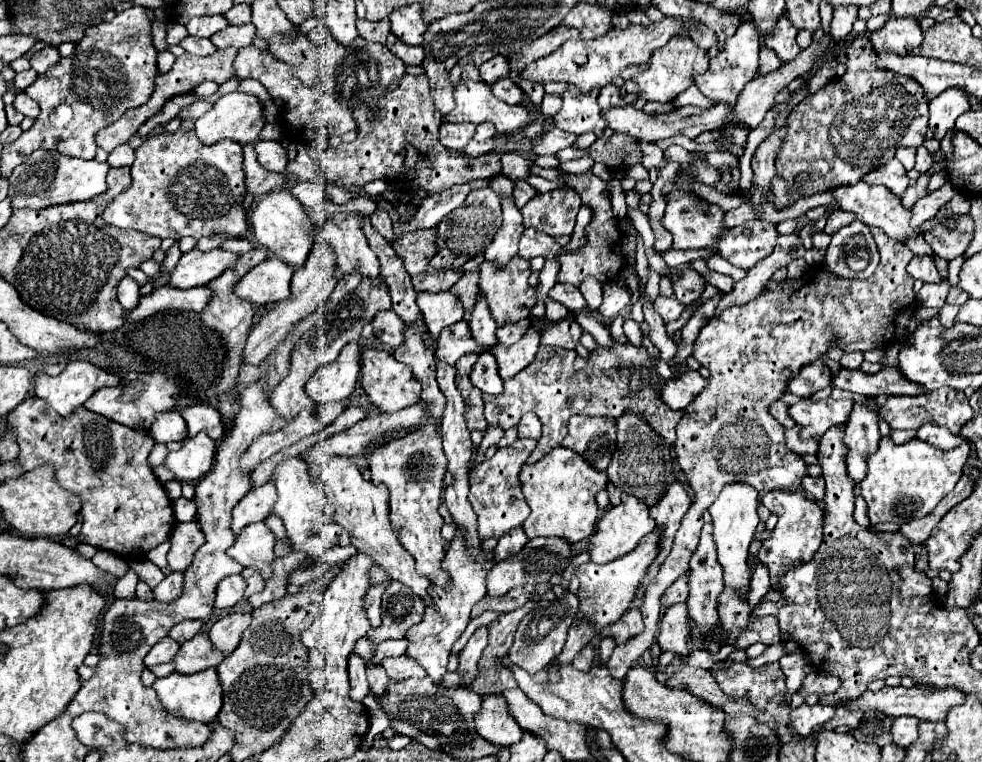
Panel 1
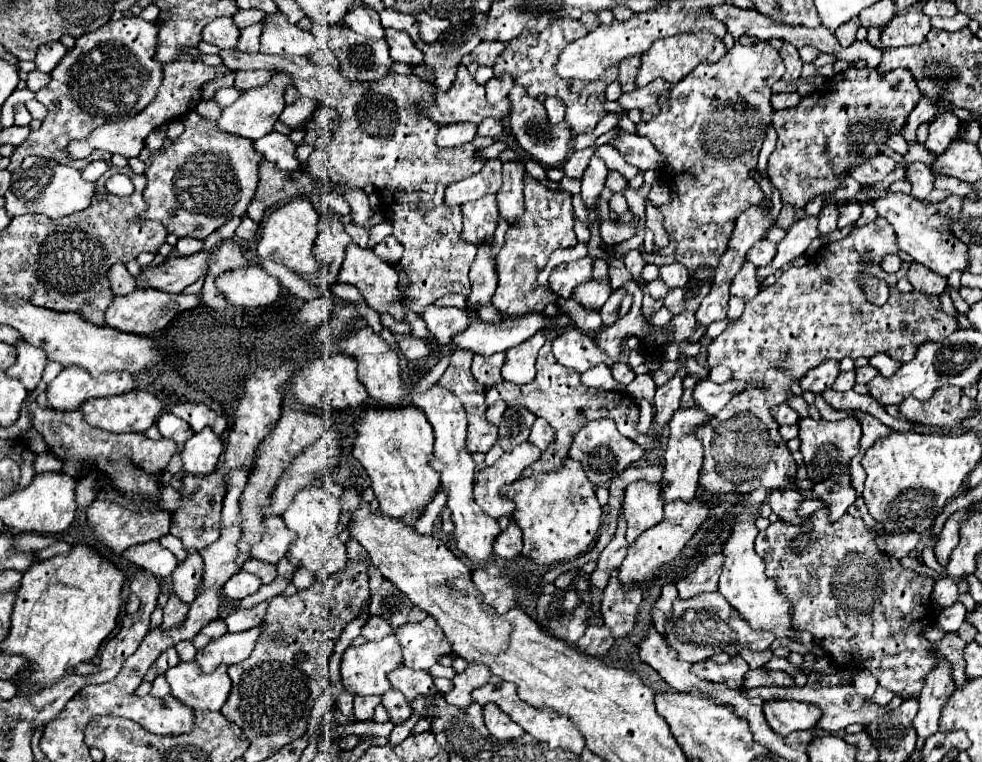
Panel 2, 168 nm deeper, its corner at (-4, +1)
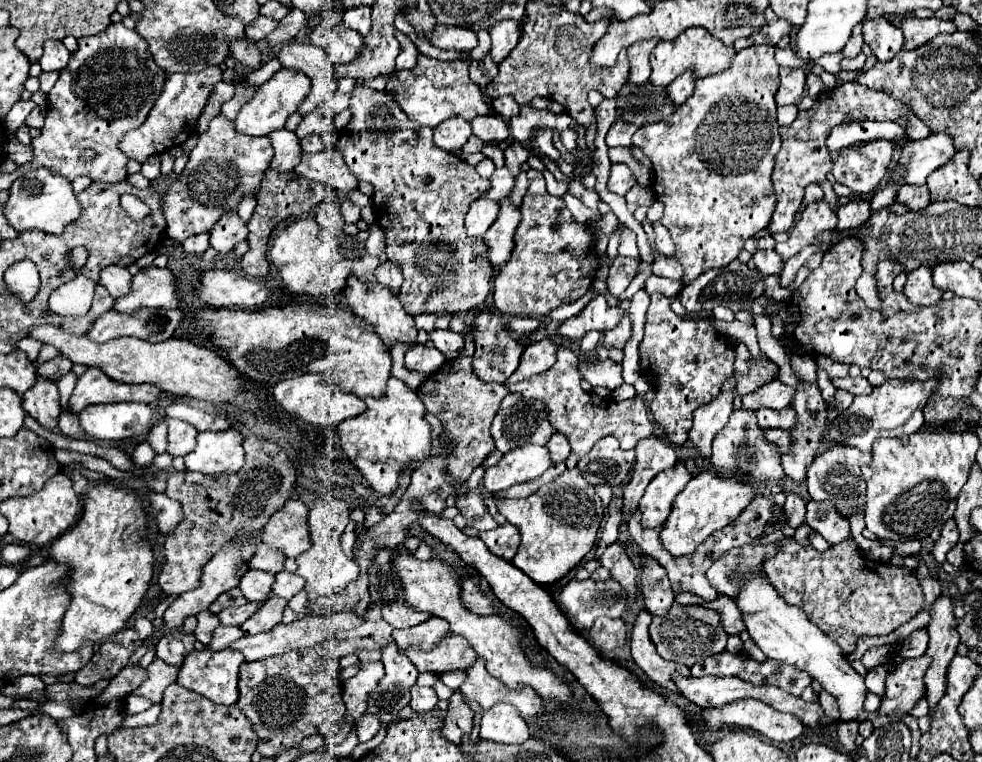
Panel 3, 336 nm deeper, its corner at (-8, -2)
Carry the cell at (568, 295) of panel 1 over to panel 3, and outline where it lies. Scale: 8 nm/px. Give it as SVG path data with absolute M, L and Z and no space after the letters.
M617 255L607 278L608 291L615 297L619 297L635 276L639 273L640 261L633 261L629 257Z

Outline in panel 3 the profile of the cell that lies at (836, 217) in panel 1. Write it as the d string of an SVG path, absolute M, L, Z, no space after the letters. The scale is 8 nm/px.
M853 199L847 205L841 205L837 209L837 217L839 217L839 223L837 223L839 231L859 227L859 225L863 225L871 217L869 201L867 199Z

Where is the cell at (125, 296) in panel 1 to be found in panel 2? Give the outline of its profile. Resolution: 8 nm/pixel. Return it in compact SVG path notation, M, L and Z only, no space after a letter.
M115 264L111 266L111 270L107 272L107 278L111 282L111 290L115 296L123 296L123 294L131 294L135 290L135 280L133 276L127 272L125 264Z

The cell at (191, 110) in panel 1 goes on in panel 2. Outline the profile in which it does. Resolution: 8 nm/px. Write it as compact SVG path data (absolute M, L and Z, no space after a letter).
M231 86L231 88L223 88L223 90L219 90L219 92L215 94L215 102L217 102L221 108L225 108L225 106L233 104L239 96L241 96L241 90L235 88L235 86Z

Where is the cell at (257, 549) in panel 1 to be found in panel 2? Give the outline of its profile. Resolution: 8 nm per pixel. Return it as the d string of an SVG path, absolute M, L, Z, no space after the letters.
M281 516L267 518L265 534L251 548L251 558L257 558L257 560L269 562L269 564L277 564L281 558L287 556L287 550L293 540L295 540L295 534L285 526Z

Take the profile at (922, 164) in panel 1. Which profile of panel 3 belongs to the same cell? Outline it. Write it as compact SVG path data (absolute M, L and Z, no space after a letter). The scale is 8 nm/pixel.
M903 185L897 191L897 199L895 201L905 203L913 211L919 211L919 209L923 209L923 207L927 207L931 203L927 185Z

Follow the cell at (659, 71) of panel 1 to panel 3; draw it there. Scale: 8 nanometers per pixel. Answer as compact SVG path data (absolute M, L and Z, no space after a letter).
M691 27L691 29L683 31L675 41L661 41L653 49L653 53L651 53L651 69L653 71L651 71L649 81L655 87L667 87L675 77L683 75L689 69L695 73L695 77L707 77L713 73L721 73L723 69L727 69L733 55L735 55L735 49L723 45L707 29Z

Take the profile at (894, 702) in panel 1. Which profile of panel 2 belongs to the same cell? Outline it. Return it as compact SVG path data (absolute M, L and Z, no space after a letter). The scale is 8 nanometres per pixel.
M763 686L763 688L755 688L755 690L743 690L743 694L747 698L763 698L763 700L797 700L797 702L807 702L807 704L815 704L821 708L821 718L817 722L815 728L833 734L839 730L845 730L849 724L867 724L873 722L875 718L887 714L887 710L883 706L867 706L867 700L863 700L853 686L841 686L841 688L809 688L809 686Z

